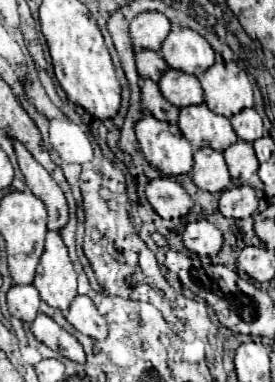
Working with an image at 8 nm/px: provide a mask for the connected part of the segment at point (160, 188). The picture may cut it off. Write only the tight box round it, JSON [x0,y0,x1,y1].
[146,177,194,219]

